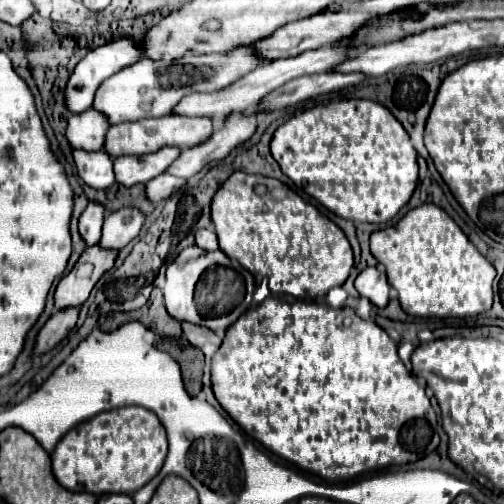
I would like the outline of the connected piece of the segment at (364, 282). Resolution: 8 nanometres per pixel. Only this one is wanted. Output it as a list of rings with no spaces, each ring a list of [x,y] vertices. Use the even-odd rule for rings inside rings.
[[[366,268],[358,274],[356,282],[354,282],[356,290],[366,296],[374,306],[384,308],[388,304],[388,282],[386,278],[376,270],[376,268]]]

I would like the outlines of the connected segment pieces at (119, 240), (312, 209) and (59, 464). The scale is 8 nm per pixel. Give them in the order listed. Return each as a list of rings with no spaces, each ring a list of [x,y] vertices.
[[[122,208],[112,214],[106,214],[102,238],[98,246],[106,250],[122,250],[130,240],[138,236],[142,222],[144,222],[144,214],[136,208]]]
[[[234,172],[212,200],[212,222],[216,226],[220,250],[232,260],[238,260],[254,276],[256,286],[260,286],[266,278],[272,294],[290,294],[300,300],[316,300],[330,288],[342,286],[354,264],[352,248],[344,232],[316,206],[304,202],[294,190],[276,178]]]
[[[140,406],[102,412],[72,428],[50,454],[52,474],[60,486],[90,494],[132,494],[148,484],[162,468],[168,452],[166,432],[158,416]]]

